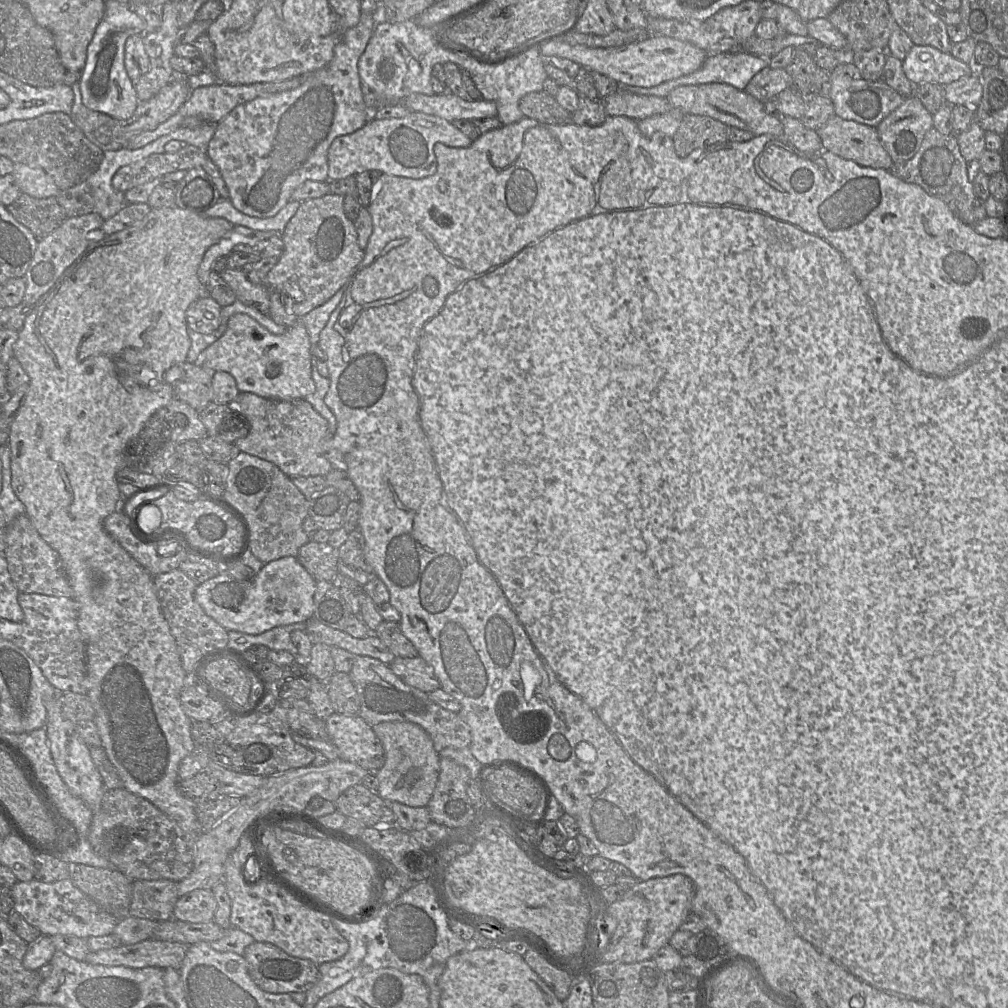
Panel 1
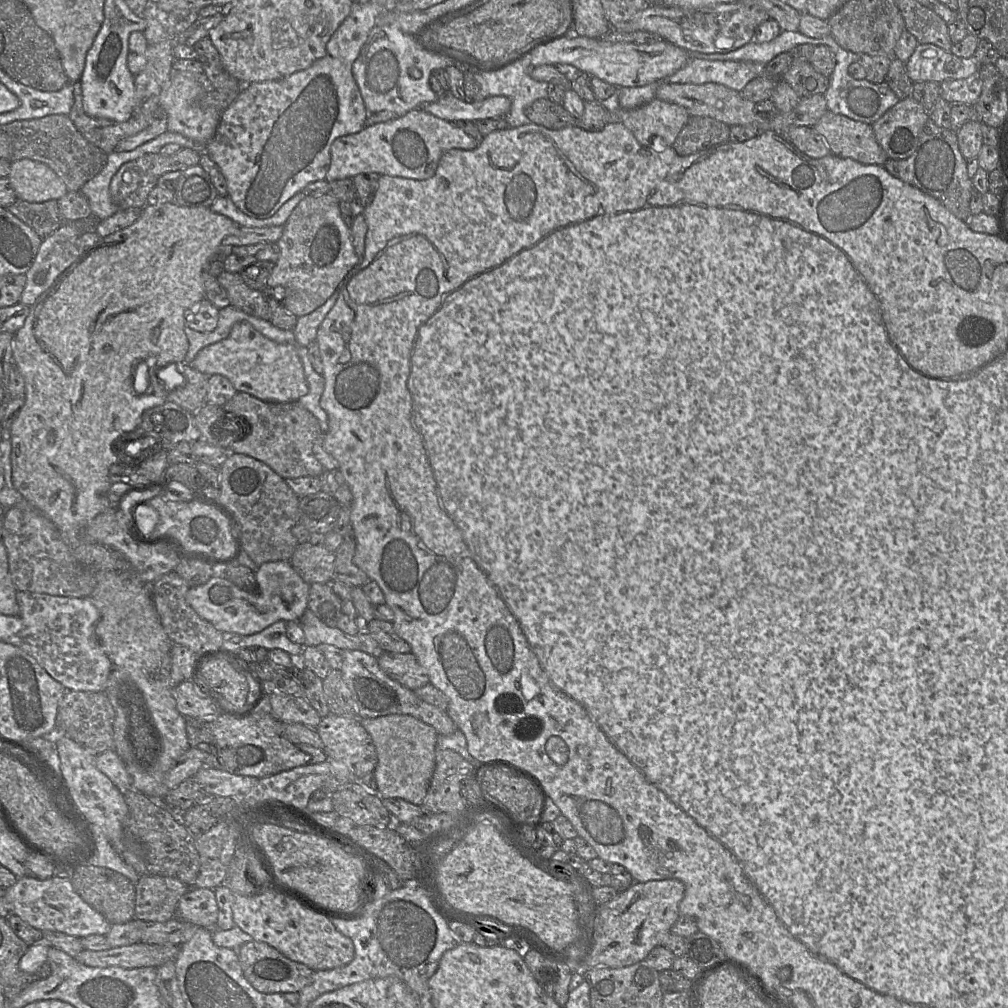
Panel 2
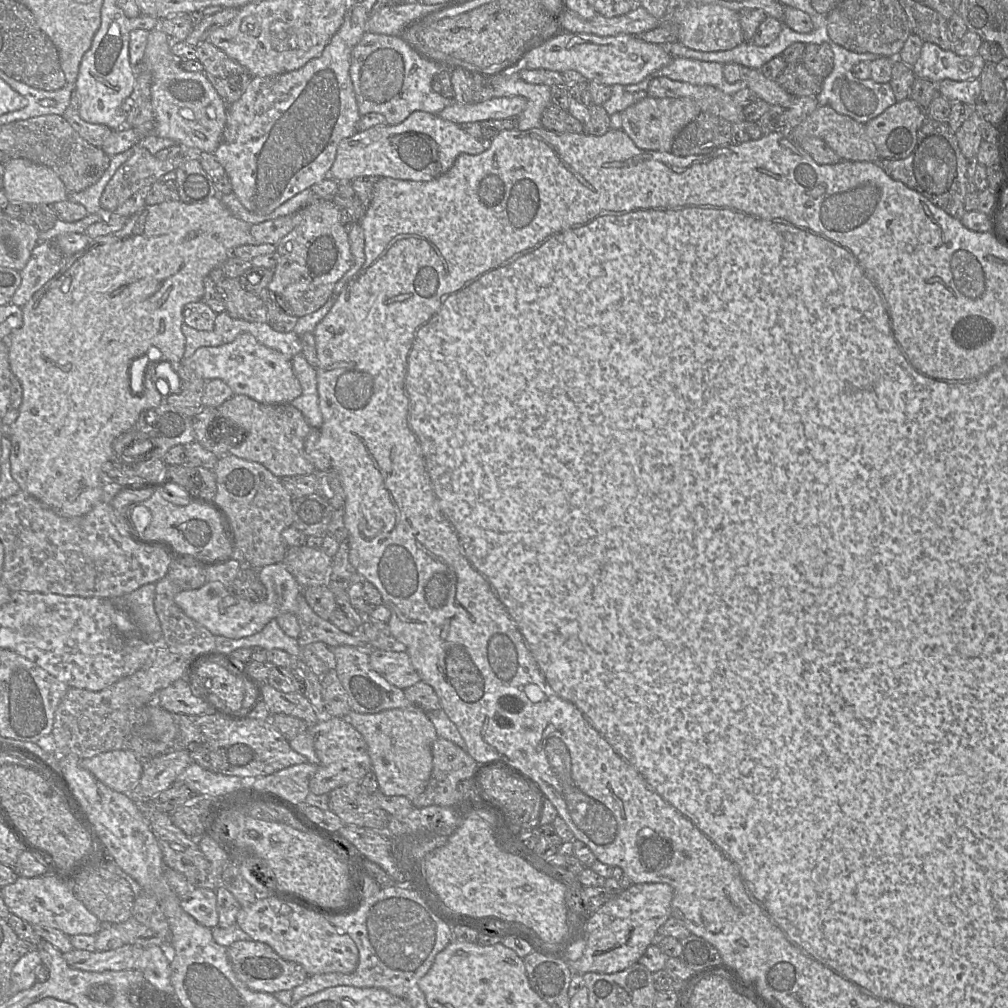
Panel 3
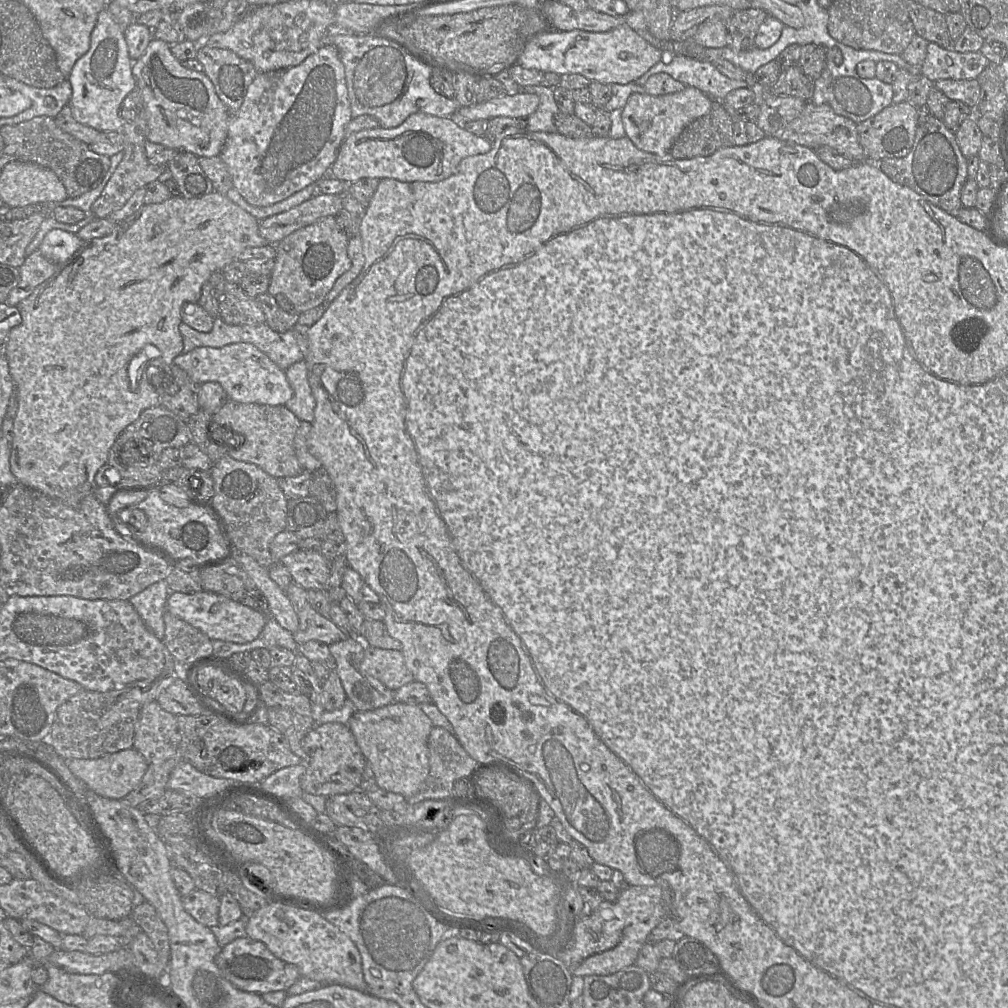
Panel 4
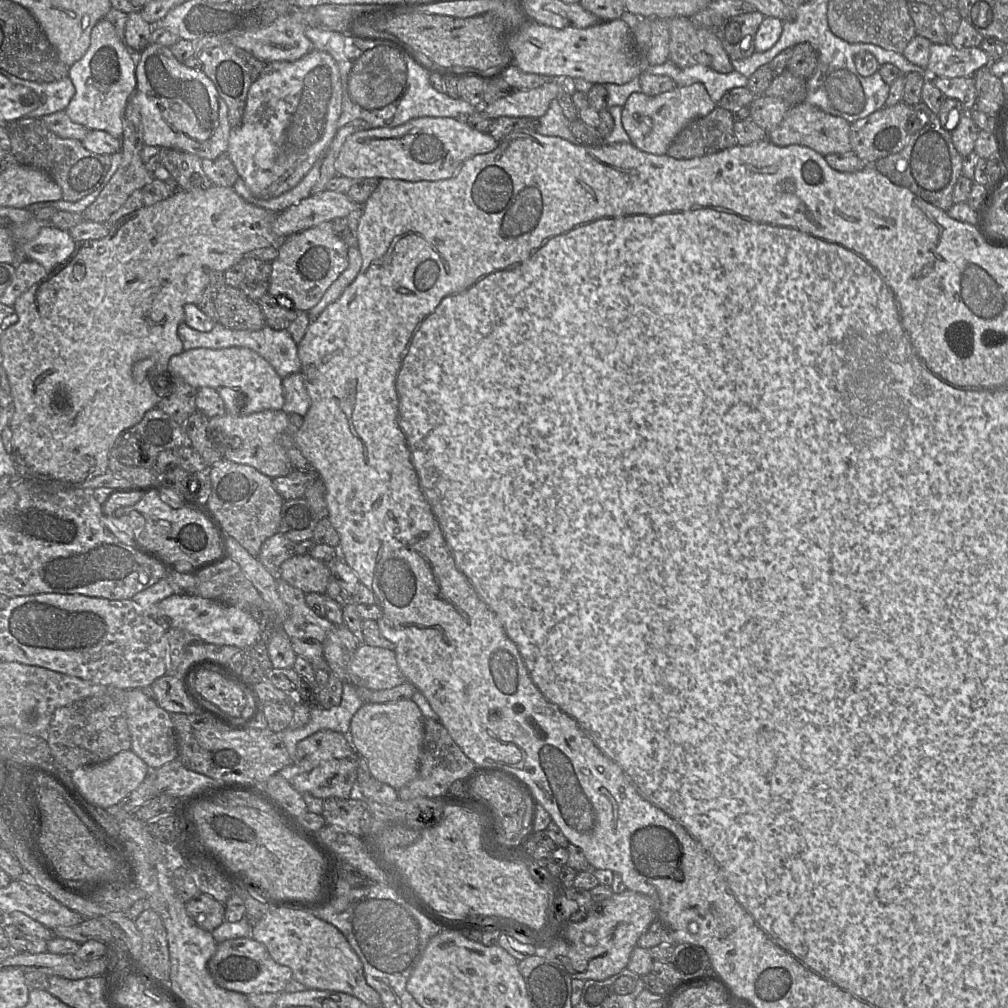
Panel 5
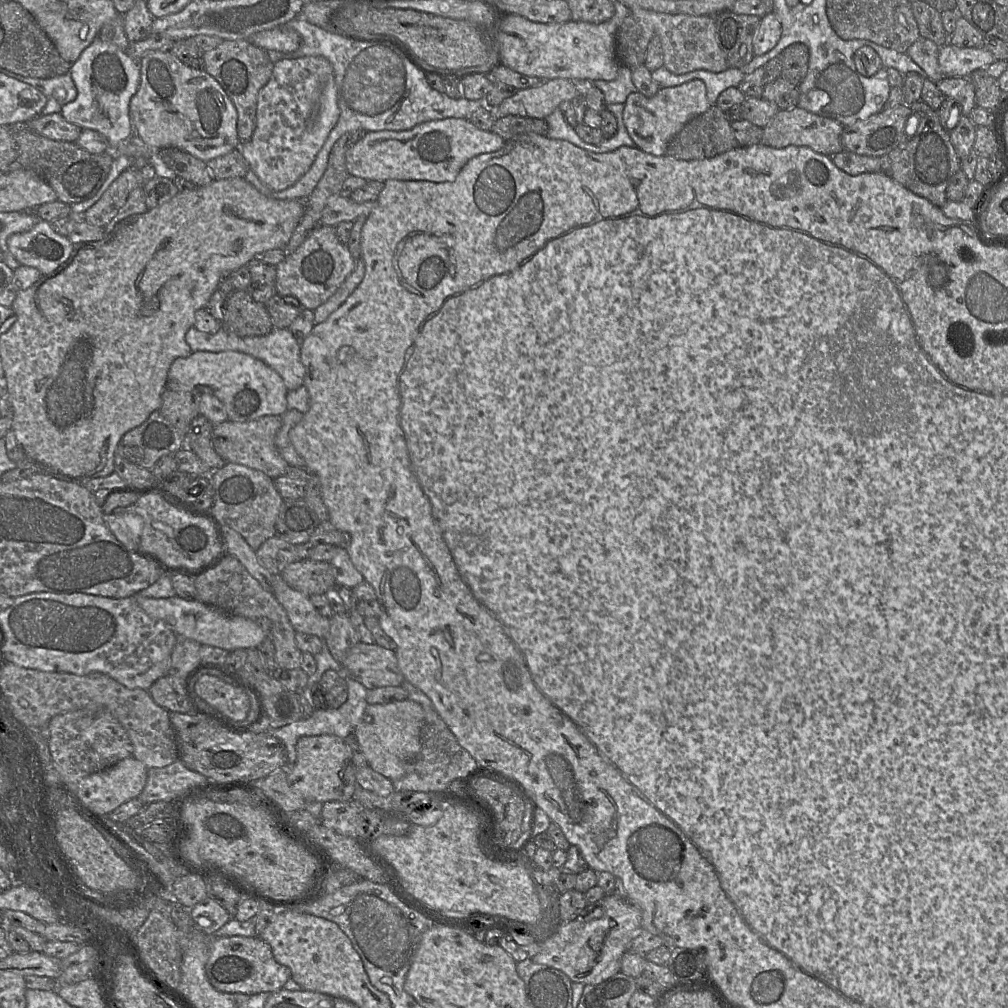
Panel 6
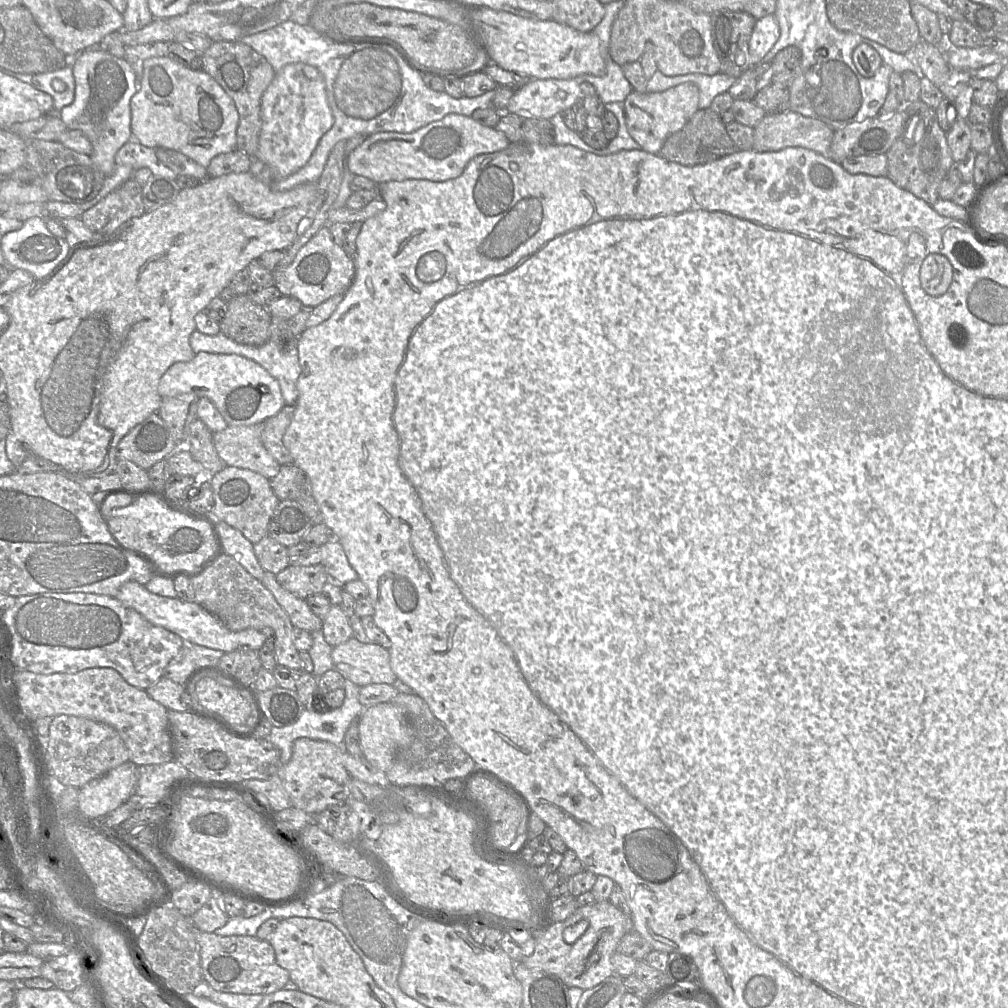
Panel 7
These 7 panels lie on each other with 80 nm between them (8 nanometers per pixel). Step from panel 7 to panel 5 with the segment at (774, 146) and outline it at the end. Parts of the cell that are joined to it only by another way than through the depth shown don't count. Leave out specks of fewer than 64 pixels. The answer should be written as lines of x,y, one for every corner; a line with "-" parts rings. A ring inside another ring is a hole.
803,102
791,106
781,124
767,132
766,140
776,146
798,145
808,147
823,157
829,154
848,154
852,153
850,127
851,124
845,119
827,114
819,108

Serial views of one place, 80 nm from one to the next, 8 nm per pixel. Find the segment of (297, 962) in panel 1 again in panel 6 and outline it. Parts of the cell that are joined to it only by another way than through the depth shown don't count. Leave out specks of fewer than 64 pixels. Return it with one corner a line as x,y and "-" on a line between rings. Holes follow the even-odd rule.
258,936
215,937
211,938
211,954
205,970
212,986
224,993
259,994
274,993
284,988
291,979
291,970
279,964
270,945

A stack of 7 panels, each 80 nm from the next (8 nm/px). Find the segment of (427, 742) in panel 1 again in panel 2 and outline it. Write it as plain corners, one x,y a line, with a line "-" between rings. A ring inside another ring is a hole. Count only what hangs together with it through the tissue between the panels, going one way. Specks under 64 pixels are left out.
405,714
359,719
376,747
378,763
374,774
379,796
382,799
402,798
421,806
436,766
438,733
435,728

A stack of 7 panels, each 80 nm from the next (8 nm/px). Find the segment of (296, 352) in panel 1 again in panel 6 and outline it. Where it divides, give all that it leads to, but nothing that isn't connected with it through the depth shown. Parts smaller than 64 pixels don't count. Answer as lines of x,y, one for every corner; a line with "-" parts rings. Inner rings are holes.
200,351
193,352
187,358
175,359
168,372
166,389
173,391
210,391
224,404
228,419
234,422
248,422
268,415
282,416
288,410
287,393
289,390
281,376
263,361
237,351

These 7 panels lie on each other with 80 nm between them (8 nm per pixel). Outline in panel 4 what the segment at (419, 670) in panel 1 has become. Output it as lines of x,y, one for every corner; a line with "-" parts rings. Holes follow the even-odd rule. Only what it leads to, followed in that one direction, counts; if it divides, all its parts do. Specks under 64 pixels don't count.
365,645
360,671
365,676
378,679
390,690
397,690
415,681
405,664
402,652
398,650

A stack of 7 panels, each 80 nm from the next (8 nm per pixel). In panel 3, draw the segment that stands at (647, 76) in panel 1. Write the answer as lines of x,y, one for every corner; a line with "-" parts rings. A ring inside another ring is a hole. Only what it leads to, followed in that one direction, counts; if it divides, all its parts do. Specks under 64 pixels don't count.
560,31
540,42
524,54
521,68
546,69
557,72
576,70
588,81
613,86
630,85
644,80
651,73
667,66
673,56
665,45
649,43
636,35
598,36

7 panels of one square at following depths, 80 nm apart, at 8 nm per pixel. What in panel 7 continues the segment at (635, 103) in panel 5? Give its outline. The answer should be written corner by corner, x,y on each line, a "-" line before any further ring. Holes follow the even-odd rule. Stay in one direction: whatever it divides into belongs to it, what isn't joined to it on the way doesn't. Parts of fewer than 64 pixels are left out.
685,82
662,92
632,91
624,100
627,130
640,149
657,154
669,136
684,127
699,110
699,88

